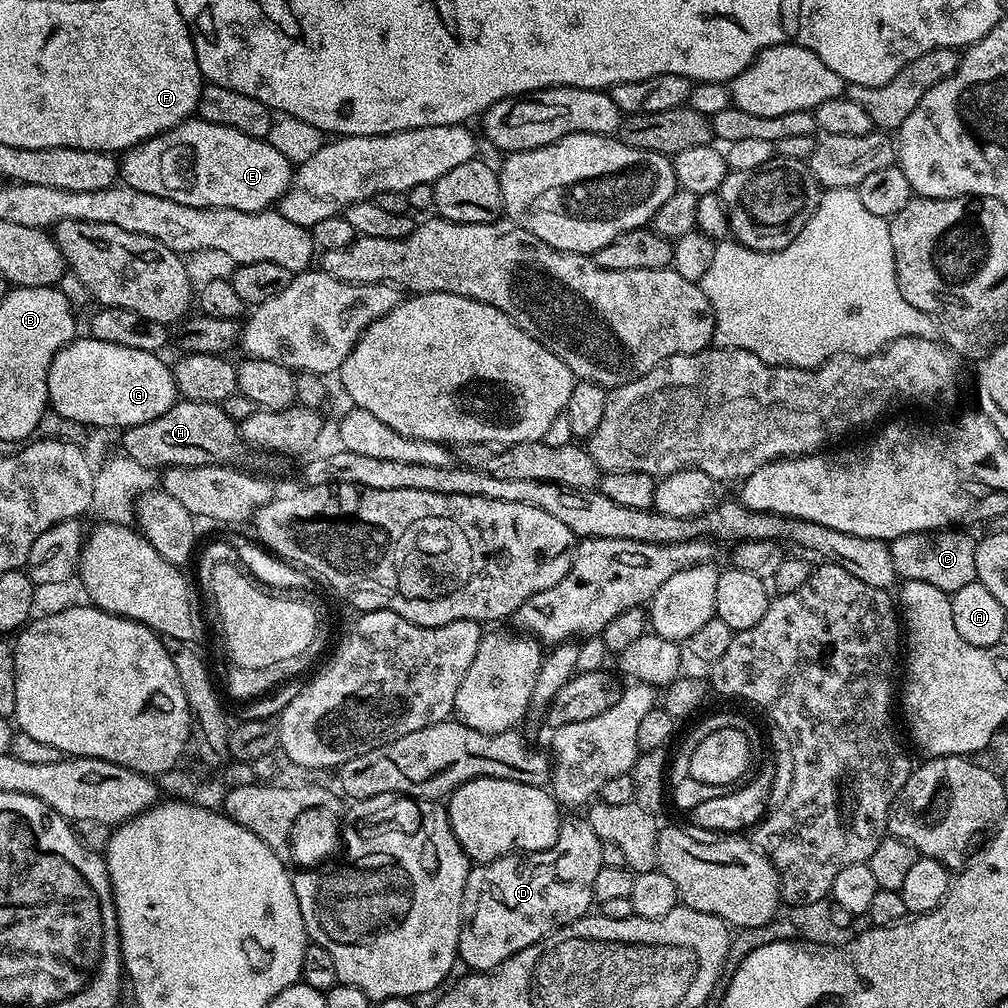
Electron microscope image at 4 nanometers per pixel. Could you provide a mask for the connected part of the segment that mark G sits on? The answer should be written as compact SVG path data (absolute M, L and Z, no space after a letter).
M85 339L65 344L50 362L48 402L53 413L76 424L92 424L93 429L123 430L150 422L175 406L176 379L157 353Z

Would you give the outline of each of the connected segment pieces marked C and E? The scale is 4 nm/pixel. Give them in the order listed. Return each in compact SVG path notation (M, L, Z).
M937 530L934 532L911 532L894 538L888 544L894 570L901 581L930 582L938 590L949 594L962 590L962 586L977 583L974 554L977 541L971 540L964 530Z
M199 118L183 120L176 128L166 130L154 138L135 144L123 153L119 161L119 179L127 187L142 190L142 194L158 194L170 202L195 208L229 208L243 212L263 212L271 209L292 183L294 164L268 143L242 134L230 126L218 126Z

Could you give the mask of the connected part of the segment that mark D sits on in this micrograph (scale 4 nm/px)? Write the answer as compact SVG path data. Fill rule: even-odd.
M572 816L560 826L560 837L556 844L541 852L502 856L499 860L480 862L469 871L466 878L466 890L462 894L462 918L460 919L460 937L458 938L458 956L465 969L474 972L490 972L506 958L534 946L542 938L549 936L558 928L580 920L589 915L593 907L592 891L594 878L604 864L602 842L590 826L587 818L580 820Z

